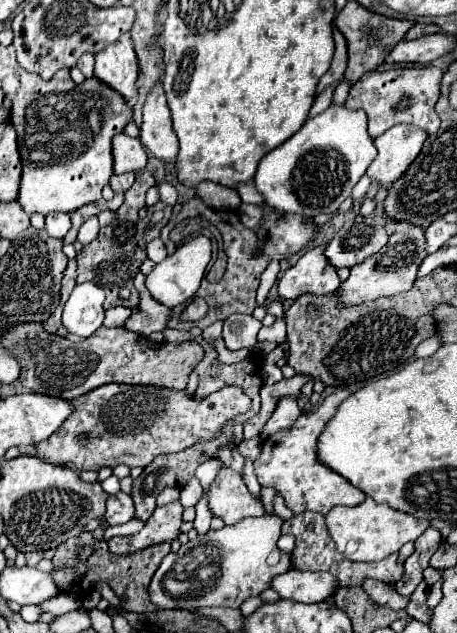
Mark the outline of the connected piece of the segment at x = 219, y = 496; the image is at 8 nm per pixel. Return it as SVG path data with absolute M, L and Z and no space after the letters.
M221 467L209 489L211 513L221 517L225 525L233 525L243 517L253 517L263 511L263 503L255 499L241 475L229 467Z

